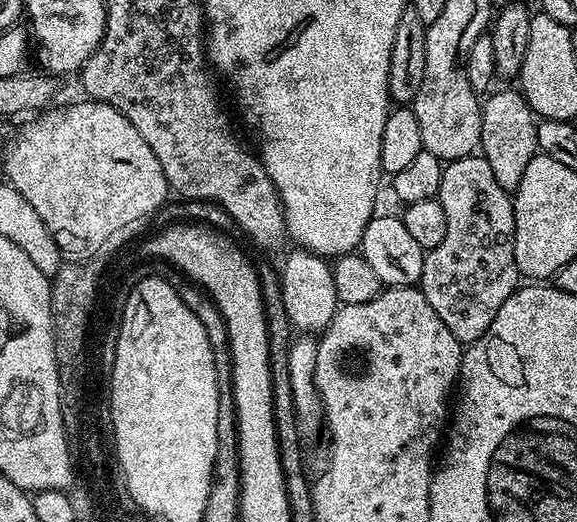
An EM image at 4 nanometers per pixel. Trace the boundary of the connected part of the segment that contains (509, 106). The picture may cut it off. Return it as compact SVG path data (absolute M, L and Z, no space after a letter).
M519 89L496 90L483 99L480 115L482 116L482 132L480 133L479 153L489 162L494 177L504 190L515 192L518 184L522 184L522 175L526 172L526 164L538 153L536 144L537 115L533 114Z

